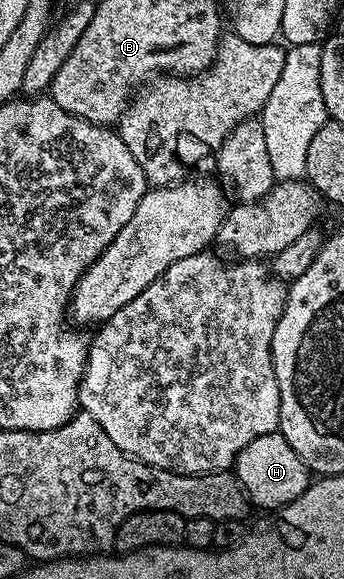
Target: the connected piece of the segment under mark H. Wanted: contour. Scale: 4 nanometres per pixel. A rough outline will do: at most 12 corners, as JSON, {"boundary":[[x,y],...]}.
{"boundary":[[279,430],[243,447],[234,474],[255,506],[275,512],[310,482]]}

